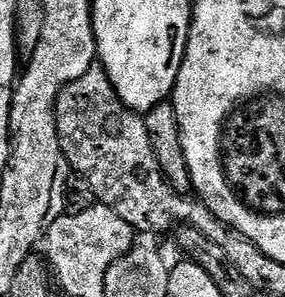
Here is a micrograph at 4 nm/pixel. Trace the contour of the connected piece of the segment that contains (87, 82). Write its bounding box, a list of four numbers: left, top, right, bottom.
[57,68,202,234]

